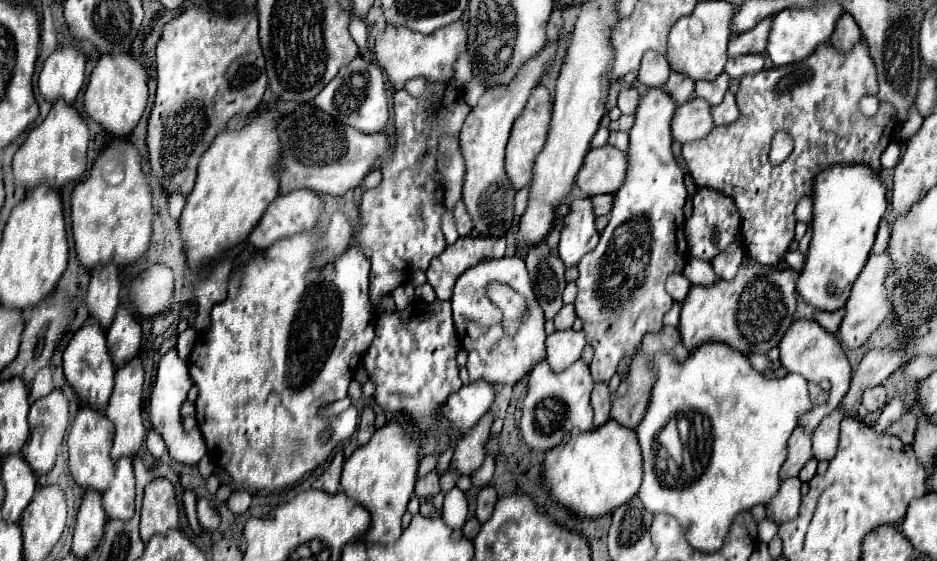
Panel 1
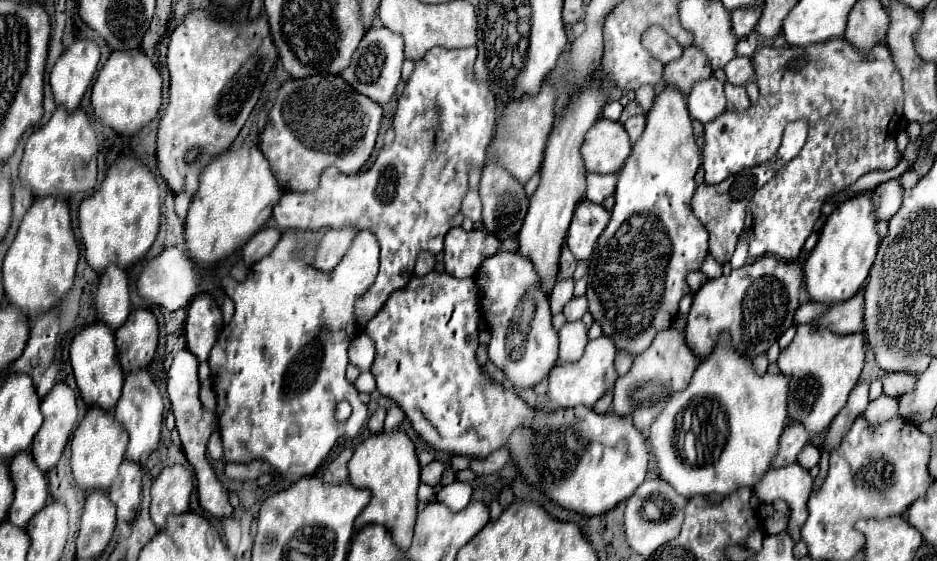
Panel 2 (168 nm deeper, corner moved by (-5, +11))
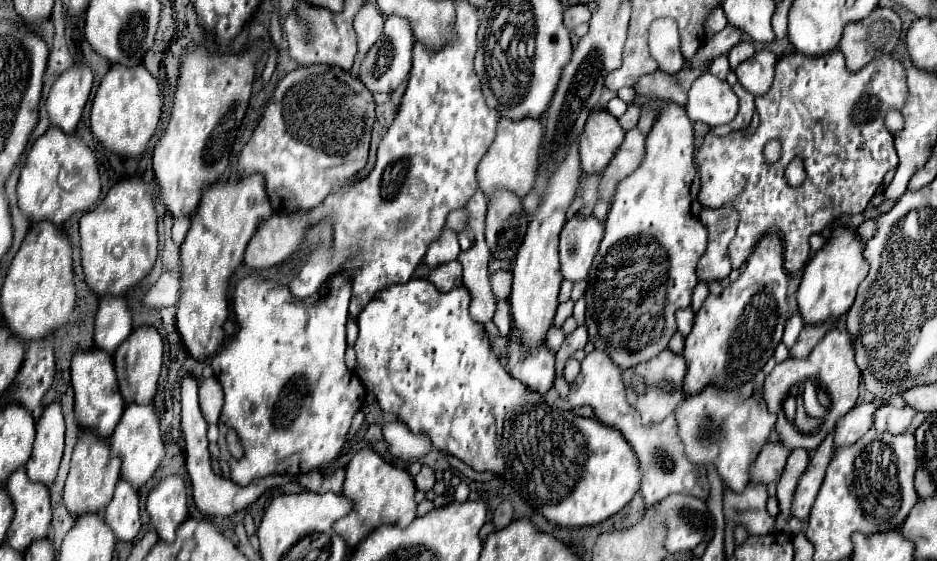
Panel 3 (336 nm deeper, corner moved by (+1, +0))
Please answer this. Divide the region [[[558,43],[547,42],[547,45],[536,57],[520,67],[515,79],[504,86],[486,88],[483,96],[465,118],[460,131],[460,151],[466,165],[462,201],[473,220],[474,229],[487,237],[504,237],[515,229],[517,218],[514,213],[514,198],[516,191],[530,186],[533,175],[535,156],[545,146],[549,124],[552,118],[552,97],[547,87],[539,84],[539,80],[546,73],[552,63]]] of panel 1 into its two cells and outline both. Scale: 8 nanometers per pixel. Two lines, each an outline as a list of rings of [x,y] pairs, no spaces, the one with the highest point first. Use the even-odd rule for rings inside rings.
[[[547,42],[547,45],[536,57],[520,67],[515,79],[504,86],[486,88],[483,96],[465,118],[460,131],[460,151],[466,165],[462,201],[473,220],[474,229],[487,237],[504,237],[515,229],[517,218],[514,213],[516,189],[507,178],[504,161],[506,145],[515,119],[519,117],[527,104],[532,89],[538,86],[539,80],[552,63],[558,43]]]
[[[538,84],[538,86],[532,89],[527,98],[527,104],[524,105],[523,111],[515,119],[513,128],[511,128],[509,140],[506,145],[504,166],[507,178],[516,191],[520,191],[523,187],[530,186],[531,184],[535,156],[543,149],[547,140],[549,124],[552,118],[553,101],[551,98],[547,87]]]

